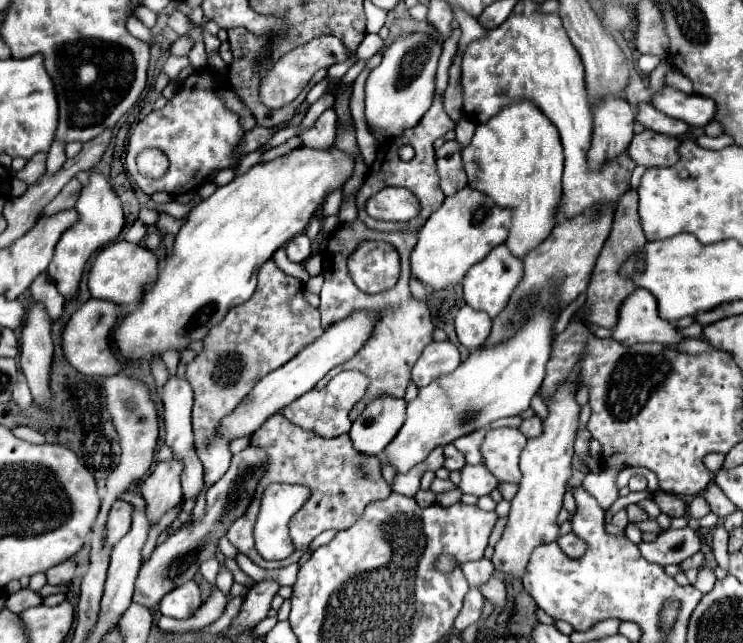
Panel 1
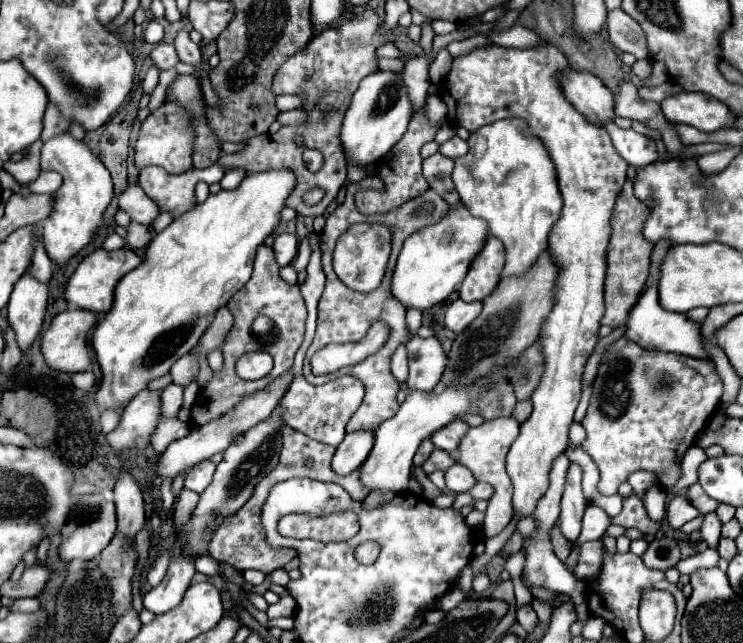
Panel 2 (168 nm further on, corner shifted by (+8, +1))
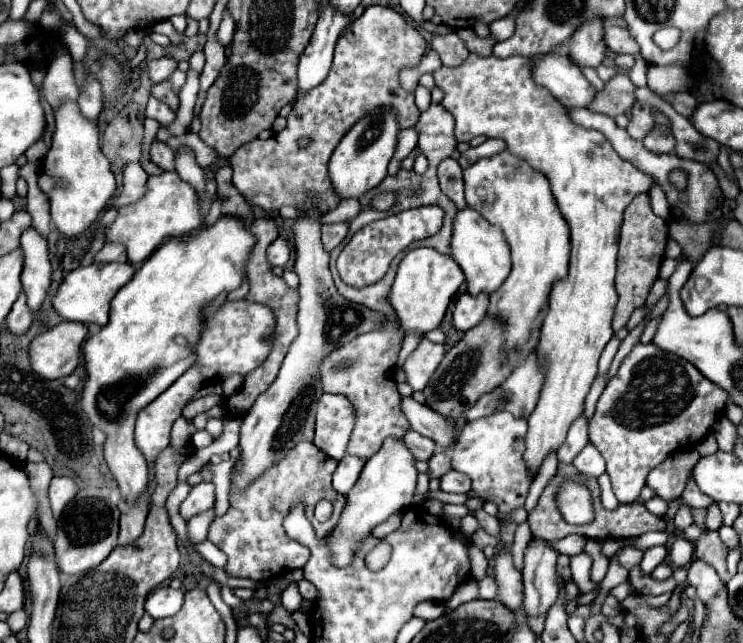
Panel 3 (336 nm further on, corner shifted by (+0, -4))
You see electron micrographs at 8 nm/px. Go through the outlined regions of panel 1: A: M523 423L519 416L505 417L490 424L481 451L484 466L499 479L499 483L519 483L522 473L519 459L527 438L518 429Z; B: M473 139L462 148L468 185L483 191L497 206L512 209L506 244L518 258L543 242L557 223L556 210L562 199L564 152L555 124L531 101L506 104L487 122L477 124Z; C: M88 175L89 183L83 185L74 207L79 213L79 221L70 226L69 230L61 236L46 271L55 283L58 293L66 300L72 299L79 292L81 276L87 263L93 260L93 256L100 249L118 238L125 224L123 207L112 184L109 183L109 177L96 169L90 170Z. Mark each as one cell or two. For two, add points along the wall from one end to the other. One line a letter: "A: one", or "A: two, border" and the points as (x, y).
A: two, border (517, 428), (502, 426), (490, 429)
B: one
C: one

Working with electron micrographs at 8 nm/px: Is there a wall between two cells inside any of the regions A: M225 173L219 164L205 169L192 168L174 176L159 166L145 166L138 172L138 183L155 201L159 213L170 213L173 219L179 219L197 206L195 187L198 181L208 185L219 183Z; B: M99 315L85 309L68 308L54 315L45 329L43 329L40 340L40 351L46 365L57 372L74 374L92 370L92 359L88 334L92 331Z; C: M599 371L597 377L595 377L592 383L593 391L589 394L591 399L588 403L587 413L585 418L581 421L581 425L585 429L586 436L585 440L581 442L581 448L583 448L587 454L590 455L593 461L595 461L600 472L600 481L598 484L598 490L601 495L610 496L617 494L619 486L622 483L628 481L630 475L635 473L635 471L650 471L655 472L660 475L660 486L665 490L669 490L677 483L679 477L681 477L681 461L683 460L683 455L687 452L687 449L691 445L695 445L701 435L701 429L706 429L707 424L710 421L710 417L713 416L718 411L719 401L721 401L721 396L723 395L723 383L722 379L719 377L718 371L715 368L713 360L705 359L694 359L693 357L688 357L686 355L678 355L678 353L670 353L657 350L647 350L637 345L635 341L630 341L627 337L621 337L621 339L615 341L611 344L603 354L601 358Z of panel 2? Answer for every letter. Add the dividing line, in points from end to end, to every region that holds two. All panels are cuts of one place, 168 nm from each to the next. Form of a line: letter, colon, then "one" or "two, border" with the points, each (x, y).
A: one
B: one
C: one

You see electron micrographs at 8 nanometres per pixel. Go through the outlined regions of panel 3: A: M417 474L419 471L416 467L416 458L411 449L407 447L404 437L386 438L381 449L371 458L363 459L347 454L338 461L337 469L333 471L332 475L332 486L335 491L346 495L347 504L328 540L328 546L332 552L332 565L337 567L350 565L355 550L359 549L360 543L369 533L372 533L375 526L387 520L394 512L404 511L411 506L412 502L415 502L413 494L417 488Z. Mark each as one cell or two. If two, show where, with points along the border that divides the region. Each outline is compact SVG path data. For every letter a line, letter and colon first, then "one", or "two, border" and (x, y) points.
A: two, border (366, 459), (356, 482), (346, 492), (346, 495)

